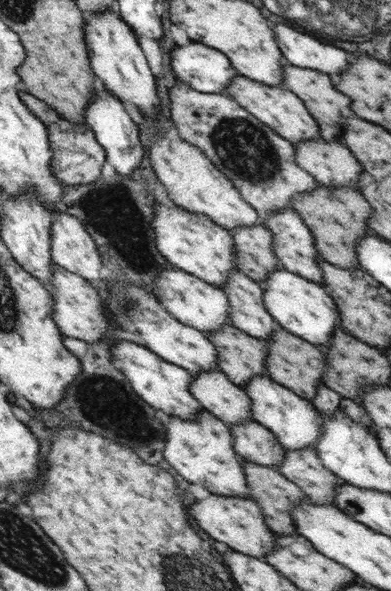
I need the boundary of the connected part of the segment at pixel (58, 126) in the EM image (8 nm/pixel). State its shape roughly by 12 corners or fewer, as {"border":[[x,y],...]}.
{"border":[[25,89],[19,99],[47,127],[51,174],[68,186],[99,181],[106,151]]}

